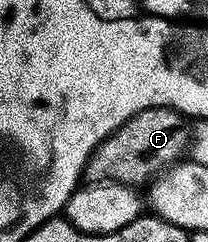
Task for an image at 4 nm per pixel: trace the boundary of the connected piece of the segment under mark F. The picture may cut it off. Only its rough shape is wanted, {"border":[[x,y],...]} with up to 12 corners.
{"border":[[170,107],[141,110],[102,141],[86,184],[148,184],[190,150]]}

